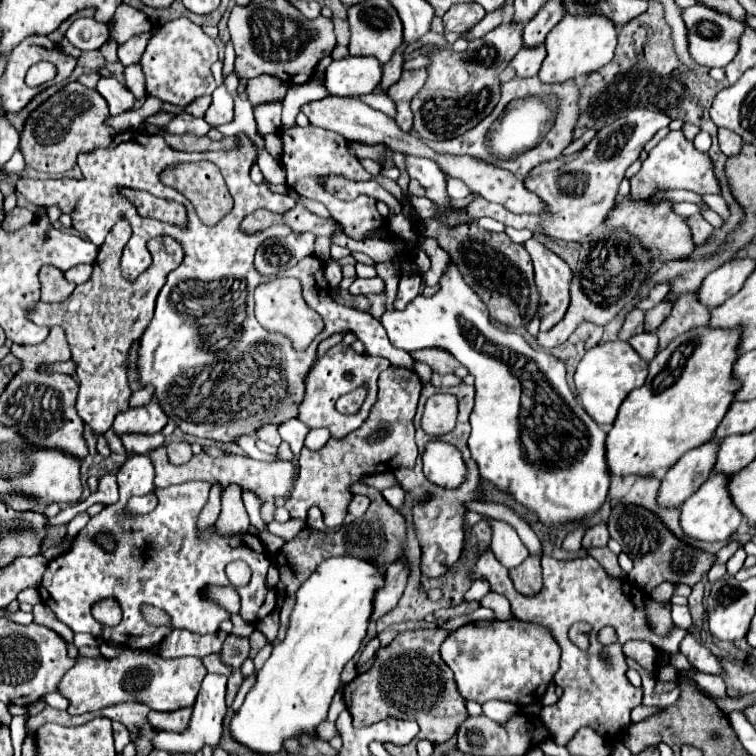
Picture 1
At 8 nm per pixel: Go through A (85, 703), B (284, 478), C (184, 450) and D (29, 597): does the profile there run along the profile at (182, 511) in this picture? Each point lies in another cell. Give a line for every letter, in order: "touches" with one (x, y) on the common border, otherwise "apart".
A: touches (137, 649)
B: touches (174, 484)
C: apart
D: touches (39, 595)

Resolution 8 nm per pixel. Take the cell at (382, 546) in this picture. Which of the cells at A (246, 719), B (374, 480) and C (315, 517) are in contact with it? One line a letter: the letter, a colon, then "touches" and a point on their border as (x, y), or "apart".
A: touches (310, 575)
B: touches (372, 487)
C: touches (318, 529)

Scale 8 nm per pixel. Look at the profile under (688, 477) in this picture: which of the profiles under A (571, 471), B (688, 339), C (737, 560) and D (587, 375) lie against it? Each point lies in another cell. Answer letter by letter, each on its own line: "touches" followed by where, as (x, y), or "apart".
A: apart
B: touches (685, 454)
C: apart
D: apart

